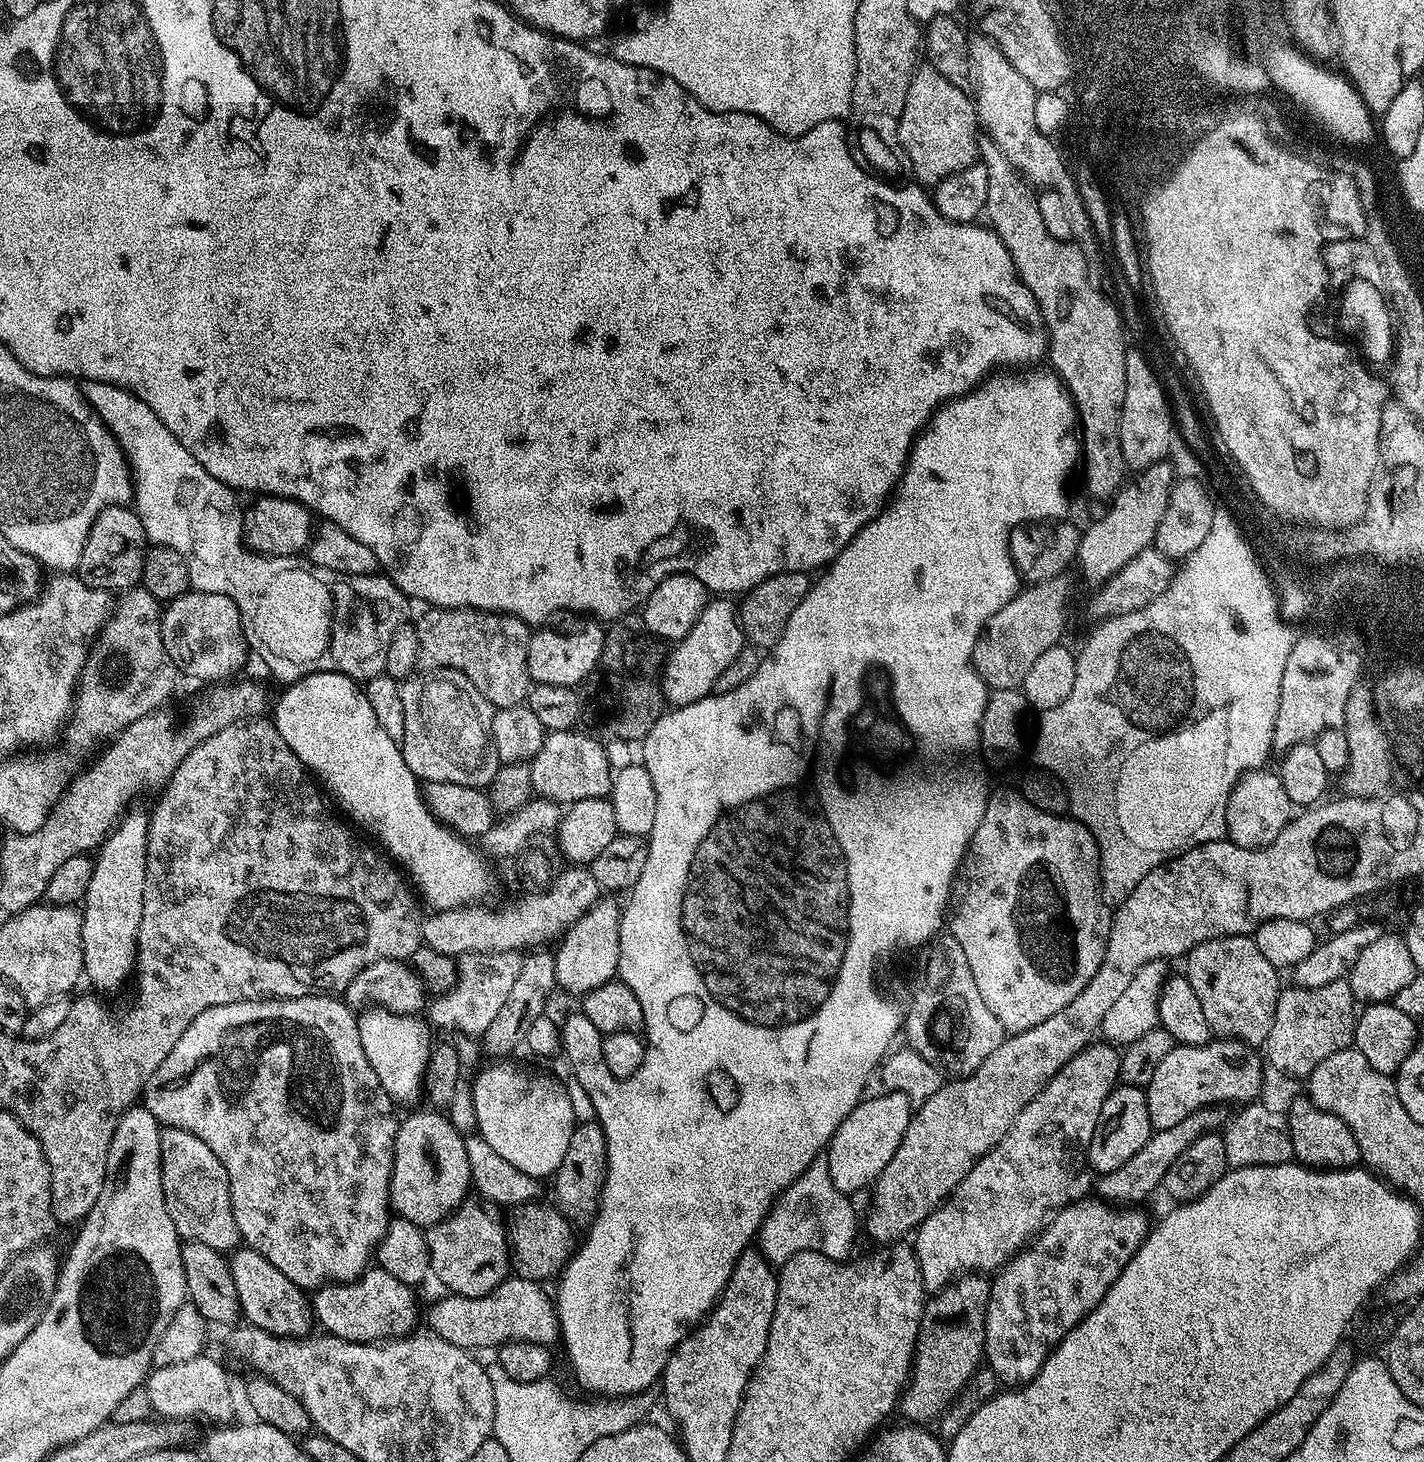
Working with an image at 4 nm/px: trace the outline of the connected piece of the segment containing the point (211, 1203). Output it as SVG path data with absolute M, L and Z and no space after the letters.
M164 1128L160 1133L160 1173L166 1214L170 1214L170 1222L174 1222L181 1241L203 1242L225 1254L231 1253L241 1243L230 1206L226 1170L202 1138L186 1130Z

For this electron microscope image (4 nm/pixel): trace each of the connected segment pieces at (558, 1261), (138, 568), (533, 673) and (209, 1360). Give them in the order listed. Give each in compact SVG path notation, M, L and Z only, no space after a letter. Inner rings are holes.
M522 1204L510 1212L510 1223L507 1225L510 1237L510 1268L515 1275L524 1280L545 1282L559 1277L564 1265L572 1259L574 1243L572 1244L573 1225L555 1206L548 1208L544 1204Z
M111 504L94 518L86 546L82 546L82 558L75 575L91 588L101 588L113 594L123 593L140 584L145 551L146 537L136 511L122 504Z
M600 622L580 624L569 632L555 632L552 626L544 626L532 632L526 666L529 681L537 684L553 684L554 686L580 686L587 681L596 670L604 649L605 625Z
M211 1354L190 1358L190 1362L174 1362L174 1366L153 1367L146 1377L146 1387L153 1413L165 1420L209 1420L212 1426L224 1426L236 1412L228 1372Z

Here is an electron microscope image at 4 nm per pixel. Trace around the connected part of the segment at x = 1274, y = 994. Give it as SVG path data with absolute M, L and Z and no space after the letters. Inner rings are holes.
M1223 936L1210 942L1202 942L1188 953L1186 963L1186 977L1202 1004L1206 1022L1212 1027L1213 1033L1220 1038L1241 1040L1244 1044L1267 1045L1270 1026L1274 1026L1274 1010L1278 1006L1282 991L1281 973L1273 964L1266 962L1266 957L1258 950L1255 939L1252 936Z

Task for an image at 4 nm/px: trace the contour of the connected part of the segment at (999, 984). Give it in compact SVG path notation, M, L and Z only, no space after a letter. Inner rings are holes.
M1004 788L1001 792L993 791L988 797L988 805L982 814L982 822L978 822L978 830L974 830L974 838L968 843L968 850L964 854L960 871L952 882L952 899L950 901L950 915L946 920L947 931L951 939L962 946L962 954L966 954L966 962L970 962L970 974L974 974L974 983L986 1001L986 1007L998 1022L1002 1022L1005 1033L1030 1030L1030 1026L1038 1026L1038 1022L1046 1022L1067 1006L1074 1002L1078 994L1082 994L1082 986L1094 978L1098 966L1102 966L1102 958L1106 954L1106 942L1112 925L1112 912L1110 905L1104 898L1102 881L1100 879L1100 847L1085 824L1068 814L1055 816L1046 810L1038 810L1038 806L1030 806L1026 802L1023 791Z

